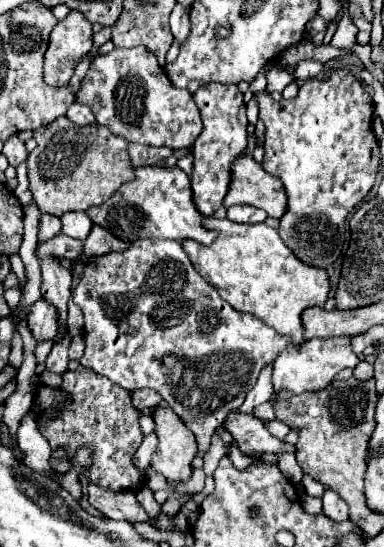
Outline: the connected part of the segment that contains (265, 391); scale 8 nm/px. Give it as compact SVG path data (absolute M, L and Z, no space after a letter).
M273 364L265 366L261 372L259 372L259 378L257 378L257 384L253 386L253 390L247 394L245 398L245 404L241 404L241 412L247 412L251 414L255 406L259 406L261 402L269 402L271 396L273 396L273 384L271 384L271 368Z

